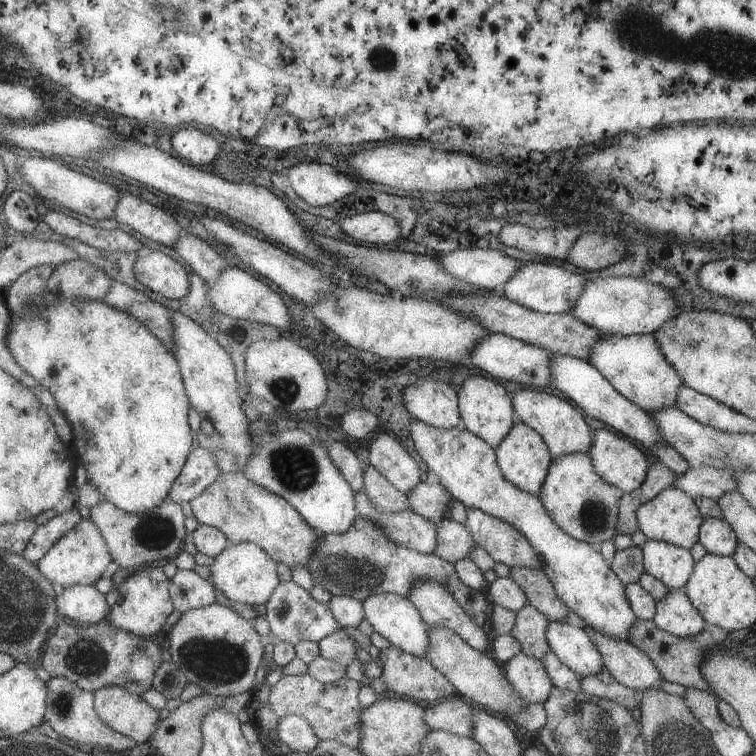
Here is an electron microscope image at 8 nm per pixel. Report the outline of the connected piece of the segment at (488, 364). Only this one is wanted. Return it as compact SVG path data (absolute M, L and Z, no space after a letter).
M491 333L483 336L481 340L477 340L477 346L471 350L471 363L493 378L507 380L507 382L518 382L523 388L533 389L551 386L551 382L549 382L551 356L553 353L545 348L533 346L533 344L501 333Z

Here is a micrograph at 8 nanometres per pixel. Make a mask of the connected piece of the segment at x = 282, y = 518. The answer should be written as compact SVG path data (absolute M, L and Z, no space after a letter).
M222 472L203 494L190 502L193 515L201 525L222 530L233 545L242 542L261 546L273 560L293 566L307 566L322 535L293 508L285 498L247 478L243 472Z

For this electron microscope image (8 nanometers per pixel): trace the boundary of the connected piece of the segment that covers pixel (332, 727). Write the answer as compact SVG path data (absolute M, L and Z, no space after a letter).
M308 672L302 675L285 675L271 689L270 710L280 719L288 715L301 715L309 719L321 740L339 740L345 746L359 747L363 740L361 714L365 706L359 700L361 684L347 677L332 683L322 683Z

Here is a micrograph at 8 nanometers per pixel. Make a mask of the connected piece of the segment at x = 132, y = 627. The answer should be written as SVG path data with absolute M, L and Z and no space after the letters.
M148 567L129 576L118 589L118 600L112 606L107 618L115 626L143 638L153 638L159 634L169 616L176 610L171 598L171 579L165 576L160 567Z

